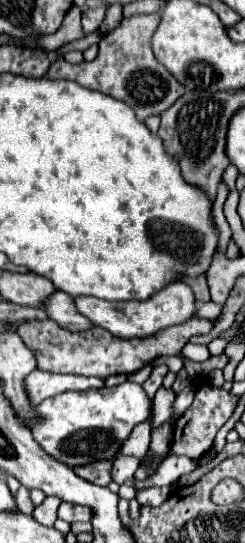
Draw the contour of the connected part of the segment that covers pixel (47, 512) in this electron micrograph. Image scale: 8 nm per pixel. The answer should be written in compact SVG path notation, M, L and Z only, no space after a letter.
M47 496L43 500L43 504L39 504L35 510L33 510L33 518L43 524L43 526L53 526L55 520L57 520L57 508L59 508L61 500L55 496Z

